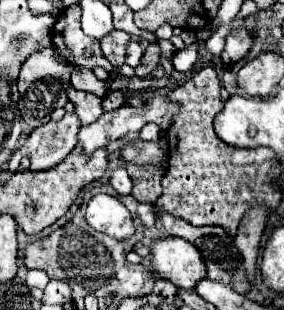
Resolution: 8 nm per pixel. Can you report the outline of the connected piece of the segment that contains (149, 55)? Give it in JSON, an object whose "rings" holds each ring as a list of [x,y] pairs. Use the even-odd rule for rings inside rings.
{"rings":[[[150,45],[150,47],[146,49],[146,53],[144,53],[140,65],[136,67],[136,75],[138,75],[138,77],[150,75],[150,73],[160,65],[160,57],[162,57],[160,47],[158,47],[158,45]]]}

